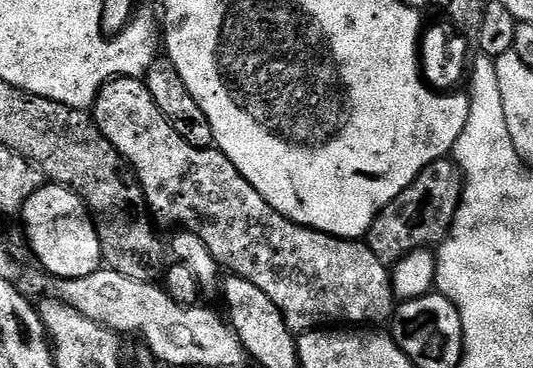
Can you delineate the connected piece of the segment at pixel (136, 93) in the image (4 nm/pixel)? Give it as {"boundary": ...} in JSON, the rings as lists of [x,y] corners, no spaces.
{"boundary":[[[115,76],[114,79],[107,82],[106,85],[99,90],[98,96],[94,99],[92,115],[96,126],[104,134],[104,138],[108,138],[108,142],[112,142],[112,146],[116,146],[118,153],[120,153],[127,164],[134,169],[134,175],[137,176],[140,186],[146,195],[146,205],[149,206],[155,221],[157,221],[159,225],[181,225],[183,229],[191,231],[192,234],[196,234],[227,273],[252,282],[252,286],[257,286],[258,289],[264,290],[264,294],[268,294],[268,298],[272,298],[272,302],[276,302],[276,306],[280,310],[280,314],[284,314],[286,324],[290,327],[291,332],[301,334],[304,332],[322,330],[327,326],[341,325],[338,324],[341,320],[346,323],[343,324],[346,326],[382,326],[382,323],[385,325],[394,315],[396,297],[394,294],[394,281],[392,279],[391,269],[387,267],[387,265],[382,264],[380,258],[376,258],[376,254],[372,254],[372,250],[365,242],[361,239],[341,240],[339,236],[329,236],[323,232],[305,228],[303,224],[292,222],[288,218],[284,218],[284,214],[272,210],[272,206],[268,206],[268,202],[264,202],[264,198],[260,198],[260,194],[256,194],[256,190],[242,177],[240,170],[236,170],[236,166],[232,166],[232,162],[229,158],[218,151],[217,147],[197,148],[188,142],[184,142],[184,138],[180,138],[180,134],[176,134],[176,130],[172,130],[168,118],[164,118],[164,114],[160,114],[156,102],[152,102],[152,94],[148,94],[148,86],[146,85],[145,79],[137,76]]]}

